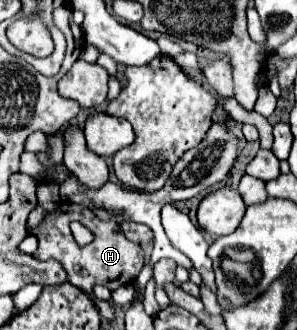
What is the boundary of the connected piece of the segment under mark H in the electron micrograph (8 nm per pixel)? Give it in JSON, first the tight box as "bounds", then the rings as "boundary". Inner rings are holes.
{"bounds":[28,202,144,294],"boundary":[[[60,202],[58,208],[54,212],[48,212],[46,218],[34,226],[28,228],[28,234],[38,238],[38,250],[34,252],[34,256],[38,260],[60,260],[70,276],[70,282],[80,288],[82,292],[90,294],[92,288],[96,284],[106,286],[108,290],[116,290],[118,284],[130,284],[142,270],[144,266],[144,252],[138,244],[130,242],[120,230],[118,230],[118,222],[114,218],[110,220],[100,220],[96,216],[94,210],[84,208],[80,204],[72,204],[72,202]],[[78,220],[82,222],[86,228],[90,228],[94,232],[94,240],[88,246],[78,246],[72,232],[70,232],[70,222]]]}

